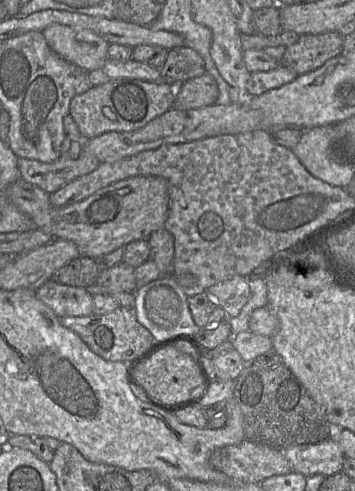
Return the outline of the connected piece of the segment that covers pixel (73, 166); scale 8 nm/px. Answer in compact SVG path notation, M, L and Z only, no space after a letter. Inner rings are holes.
M82 151L76 159L62 154L51 163L18 157L20 178L52 194L71 181L93 172L100 164L99 159Z

